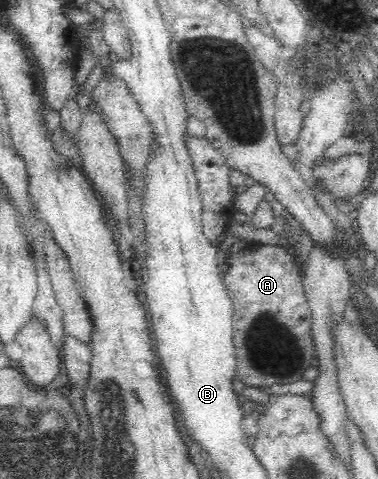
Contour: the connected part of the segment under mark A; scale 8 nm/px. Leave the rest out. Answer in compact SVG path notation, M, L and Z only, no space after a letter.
M248 243L229 260L229 266L230 269L224 274L223 284L232 299L237 378L245 383L246 387L261 389L272 384L290 384L302 379L304 371L316 365L316 358L311 329L312 313L308 298L301 291L294 260L279 246Z

